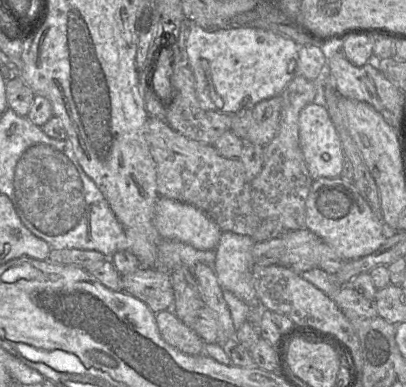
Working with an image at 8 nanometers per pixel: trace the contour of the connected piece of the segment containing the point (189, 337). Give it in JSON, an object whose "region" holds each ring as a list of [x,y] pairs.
{"region":[[[171,310],[157,312],[156,323],[163,339],[177,350],[188,355],[203,353],[204,340]]]}

